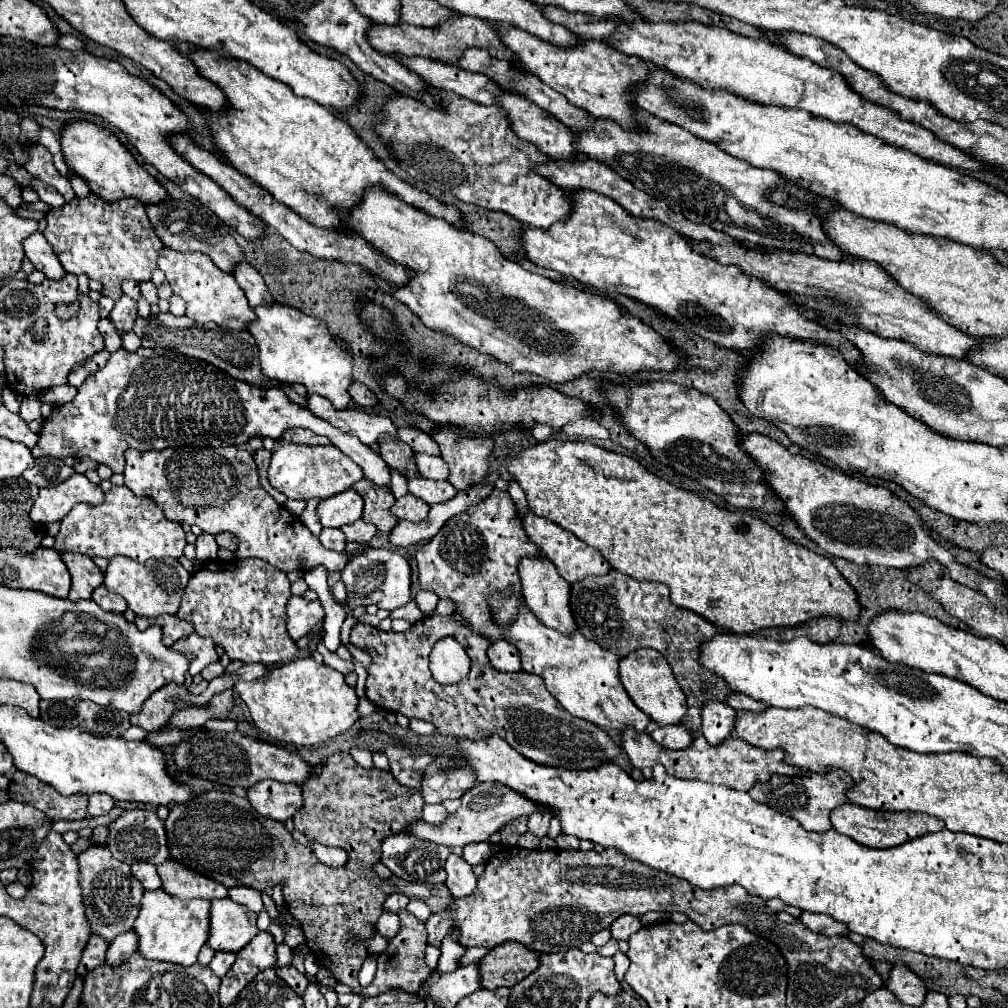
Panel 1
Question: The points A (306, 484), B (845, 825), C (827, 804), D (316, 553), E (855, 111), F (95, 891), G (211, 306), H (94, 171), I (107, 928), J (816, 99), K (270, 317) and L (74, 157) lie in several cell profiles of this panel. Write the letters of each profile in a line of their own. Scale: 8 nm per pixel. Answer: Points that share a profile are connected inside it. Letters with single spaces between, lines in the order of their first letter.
A
B
C
D
E J
F I
G
H L
K

